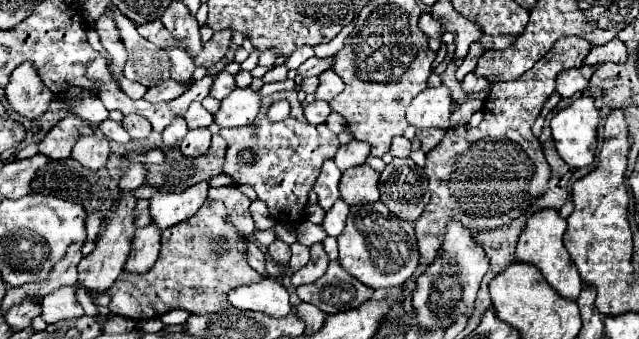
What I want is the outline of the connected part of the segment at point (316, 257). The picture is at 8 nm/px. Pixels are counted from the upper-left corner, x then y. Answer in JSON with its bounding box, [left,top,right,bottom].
[292,242,328,286]

